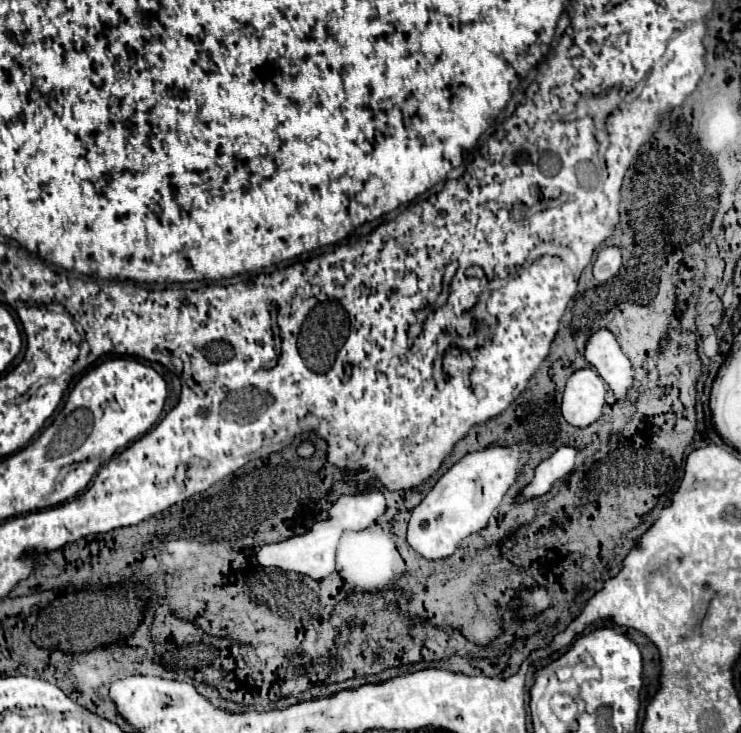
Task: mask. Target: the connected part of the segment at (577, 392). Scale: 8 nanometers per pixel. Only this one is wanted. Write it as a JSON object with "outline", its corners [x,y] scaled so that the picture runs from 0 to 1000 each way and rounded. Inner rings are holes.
{"outline":[[[779,505],[762,527],[757,562],[773,581],[795,581],[806,576],[816,554],[816,521],[798,505]]]}

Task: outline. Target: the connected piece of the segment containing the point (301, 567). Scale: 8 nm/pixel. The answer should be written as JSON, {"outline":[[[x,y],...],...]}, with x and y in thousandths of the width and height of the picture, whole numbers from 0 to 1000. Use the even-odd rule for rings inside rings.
{"outline":[[[501,663],[495,671],[487,671],[487,674],[479,671],[474,677],[460,677],[444,696],[441,709],[425,712],[420,723],[409,731],[395,731],[377,742],[356,744],[344,756],[345,763],[352,772],[374,772],[379,778],[393,778],[393,780],[433,791],[452,778],[452,750],[455,750],[460,729],[471,720],[482,723],[482,720],[493,720],[503,715],[517,701],[517,696],[520,696],[520,679],[509,663]]]}

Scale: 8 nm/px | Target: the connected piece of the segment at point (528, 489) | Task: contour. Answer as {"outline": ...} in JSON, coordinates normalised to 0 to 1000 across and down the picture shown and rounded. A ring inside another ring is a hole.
{"outline":[[[757,608],[746,622],[735,625],[725,633],[719,655],[698,671],[698,679],[719,682],[744,671],[754,655],[762,655],[776,644],[776,628],[784,614],[789,614],[789,608]]]}

